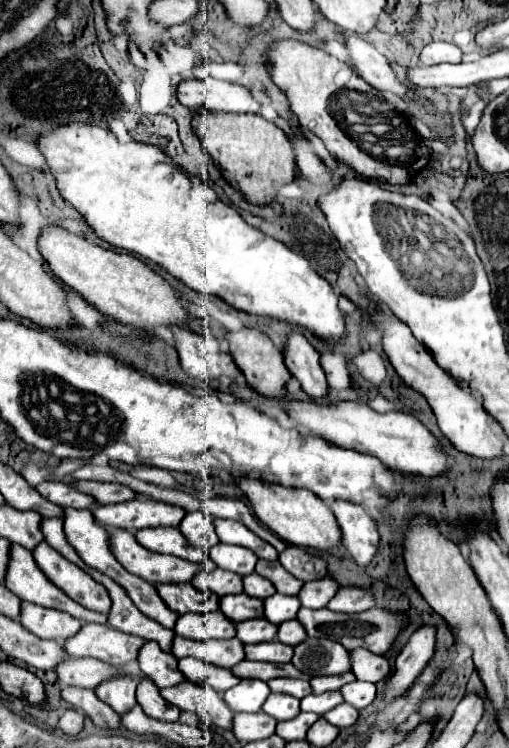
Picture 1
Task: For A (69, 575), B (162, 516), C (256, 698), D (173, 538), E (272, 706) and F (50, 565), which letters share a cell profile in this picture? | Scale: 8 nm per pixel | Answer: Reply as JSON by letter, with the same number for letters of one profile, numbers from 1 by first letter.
{"A":1,"B":2,"C":3,"D":4,"E":5,"F":1}

